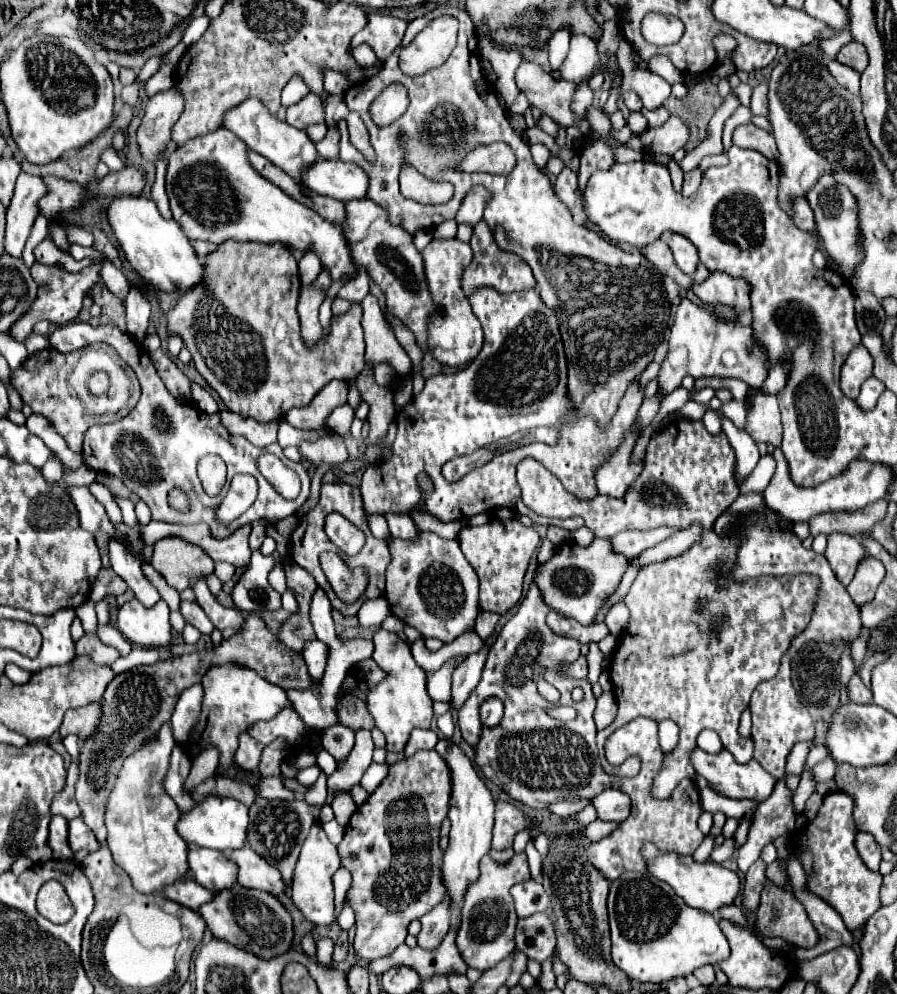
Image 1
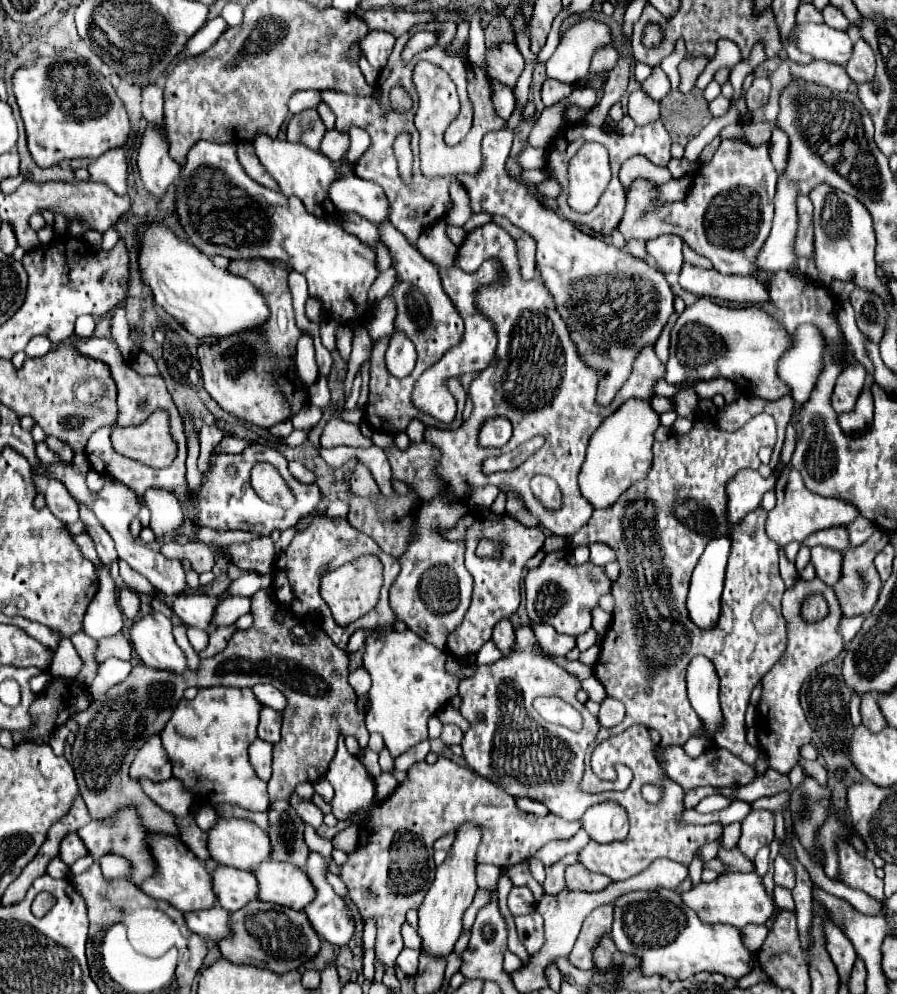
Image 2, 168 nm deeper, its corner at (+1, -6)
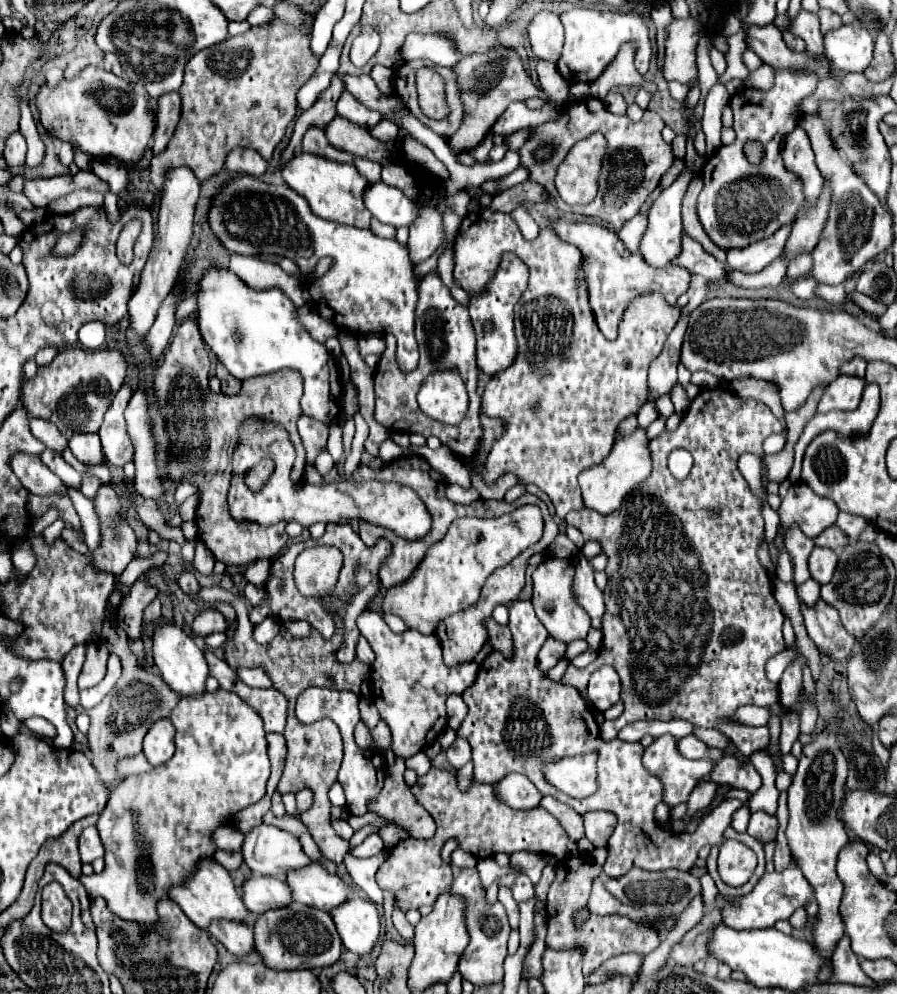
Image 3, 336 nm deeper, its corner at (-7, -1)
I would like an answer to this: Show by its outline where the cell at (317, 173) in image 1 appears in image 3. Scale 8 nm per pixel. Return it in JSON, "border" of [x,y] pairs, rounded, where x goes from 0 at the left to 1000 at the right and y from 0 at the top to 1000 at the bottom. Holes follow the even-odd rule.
{"border":[[[428,183],[410,185],[404,201],[408,209],[421,219],[426,225],[435,227],[455,227],[464,219],[464,203],[455,201],[444,189],[433,187]]]}

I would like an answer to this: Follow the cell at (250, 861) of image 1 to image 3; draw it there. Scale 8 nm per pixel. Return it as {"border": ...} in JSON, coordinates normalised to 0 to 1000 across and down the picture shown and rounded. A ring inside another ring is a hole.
{"border":[[[346,869],[337,875],[321,875],[319,889],[326,895],[328,907],[337,907],[363,918],[388,903],[388,891],[357,869]]]}

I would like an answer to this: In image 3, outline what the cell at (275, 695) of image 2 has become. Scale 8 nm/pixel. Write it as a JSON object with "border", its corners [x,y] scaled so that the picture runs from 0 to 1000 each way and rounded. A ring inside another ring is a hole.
{"border":[[[274,672],[274,674],[263,674],[263,678],[268,678],[268,682],[272,682],[272,686],[276,690],[288,690],[288,692],[303,692],[303,686],[299,684],[299,678],[292,672]]]}

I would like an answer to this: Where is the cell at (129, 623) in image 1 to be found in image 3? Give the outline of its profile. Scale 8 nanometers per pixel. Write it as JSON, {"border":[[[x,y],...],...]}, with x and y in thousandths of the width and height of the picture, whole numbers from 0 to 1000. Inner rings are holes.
{"border":[[[176,628],[172,632],[172,640],[169,640],[169,658],[172,658],[172,668],[176,670],[185,688],[190,692],[194,692],[203,702],[227,696],[227,686],[232,682],[232,670],[230,670],[230,664],[225,660],[225,654],[203,634],[203,630]]]}

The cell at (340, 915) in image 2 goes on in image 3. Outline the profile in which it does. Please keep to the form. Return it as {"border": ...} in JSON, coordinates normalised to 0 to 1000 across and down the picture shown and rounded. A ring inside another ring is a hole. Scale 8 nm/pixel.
{"border":[[[388,903],[368,915],[368,922],[386,956],[399,962],[412,960],[424,940],[424,922],[417,907]]]}

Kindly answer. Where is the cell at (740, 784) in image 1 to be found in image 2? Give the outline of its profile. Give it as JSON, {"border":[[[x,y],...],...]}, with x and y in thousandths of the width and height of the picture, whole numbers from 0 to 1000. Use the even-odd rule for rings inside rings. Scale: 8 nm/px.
{"border":[[[731,749],[729,760],[731,760],[731,766],[745,778],[745,782],[751,788],[756,788],[763,794],[763,798],[767,794],[783,792],[783,790],[792,790],[792,792],[821,792],[821,790],[834,790],[834,788],[841,786],[841,774],[836,770],[832,770],[829,766],[825,766],[823,762],[818,762],[814,756],[803,754],[803,752],[794,752],[785,760],[771,764],[756,749],[747,749],[747,752]]]}

